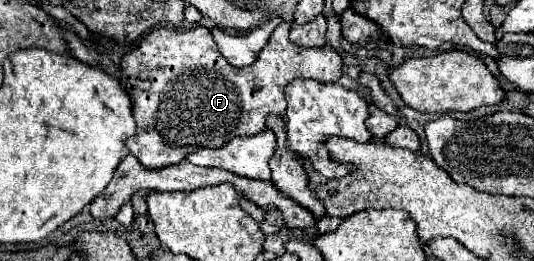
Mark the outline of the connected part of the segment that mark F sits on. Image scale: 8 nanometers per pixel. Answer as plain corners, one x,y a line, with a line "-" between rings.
288,22
278,24
266,48
258,54
258,60
246,68
230,66
218,52
212,34
204,26
196,26
186,32
156,28
146,34
130,54
122,58
122,82
126,92
130,92
132,114
136,120
136,134
126,140
126,146
148,170
174,166
182,162
186,154
200,148
220,148
234,136
254,136
266,130
268,114
284,114
284,90
294,78
338,82
342,74
344,60
334,48
298,48
296,44
290,44

